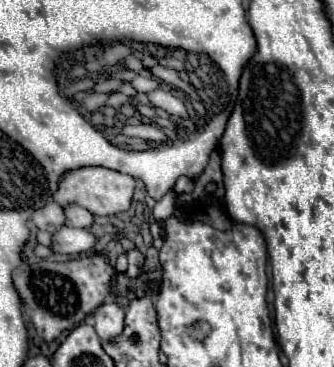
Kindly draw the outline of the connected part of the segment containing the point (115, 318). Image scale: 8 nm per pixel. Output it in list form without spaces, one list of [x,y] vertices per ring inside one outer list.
[[[116,301],[104,303],[94,311],[94,329],[100,339],[104,341],[114,339],[116,335],[122,333],[122,327],[124,327],[124,309]]]

